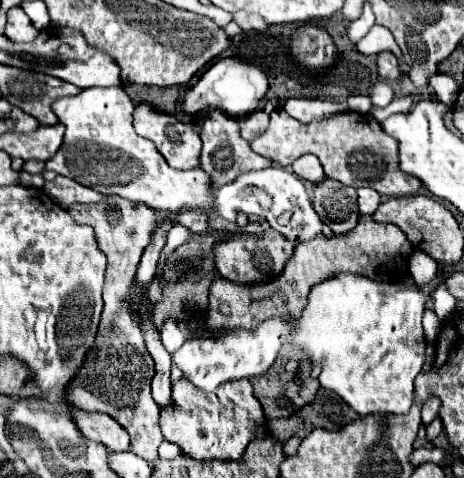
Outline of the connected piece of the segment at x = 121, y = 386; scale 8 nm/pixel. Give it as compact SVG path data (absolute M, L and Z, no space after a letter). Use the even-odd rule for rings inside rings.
M103 195L107 197L107 201L99 201L99 203L91 203L91 205L71 205L67 207L67 211L71 213L75 223L83 223L83 225L91 225L95 229L97 241L99 241L99 249L107 255L109 263L107 263L107 273L105 273L105 287L103 287L103 313L101 313L101 323L99 323L99 333L97 339L91 347L91 351L85 357L83 367L79 369L77 377L71 381L69 389L67 389L67 401L83 411L101 411L111 415L113 419L117 419L127 433L131 435L131 447L129 451L137 453L139 457L147 459L147 461L155 461L157 459L157 447L163 443L163 435L159 429L159 417L161 417L161 407L155 403L155 399L151 397L151 379L155 375L155 363L151 361L145 341L143 341L143 333L139 329L139 325L135 323L135 317L131 315L131 307L127 303L129 297L129 285L135 277L139 259L143 255L143 249L149 245L151 241L151 233L159 221L159 213L157 209L151 209L143 203L135 203L135 201L127 201L123 197L111 197L111 195Z

